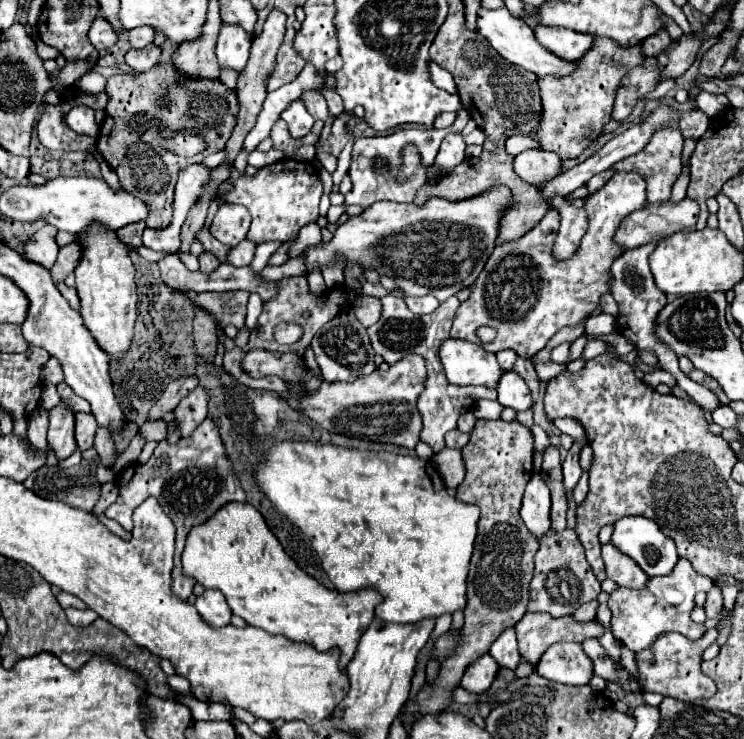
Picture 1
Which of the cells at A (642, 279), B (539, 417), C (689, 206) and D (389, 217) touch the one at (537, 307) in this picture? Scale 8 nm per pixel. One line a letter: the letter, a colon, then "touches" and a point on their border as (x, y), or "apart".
A: touches (609, 271)
B: apart
C: touches (620, 226)
D: touches (484, 266)

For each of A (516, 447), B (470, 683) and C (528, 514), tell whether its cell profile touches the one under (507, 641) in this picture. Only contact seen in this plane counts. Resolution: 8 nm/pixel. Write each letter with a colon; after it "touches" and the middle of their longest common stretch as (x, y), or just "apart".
A: touches (498, 637)
B: touches (494, 660)
C: apart

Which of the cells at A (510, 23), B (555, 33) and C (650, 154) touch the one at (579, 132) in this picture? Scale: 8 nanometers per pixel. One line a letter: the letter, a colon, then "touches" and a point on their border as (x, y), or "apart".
A: touches (561, 76)
B: touches (588, 51)
C: apart

